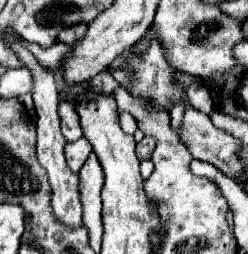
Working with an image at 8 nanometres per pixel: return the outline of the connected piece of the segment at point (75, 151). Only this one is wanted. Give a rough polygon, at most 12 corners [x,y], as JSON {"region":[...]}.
{"region":[[85,138],[65,146],[67,166],[79,174],[91,146]]}

